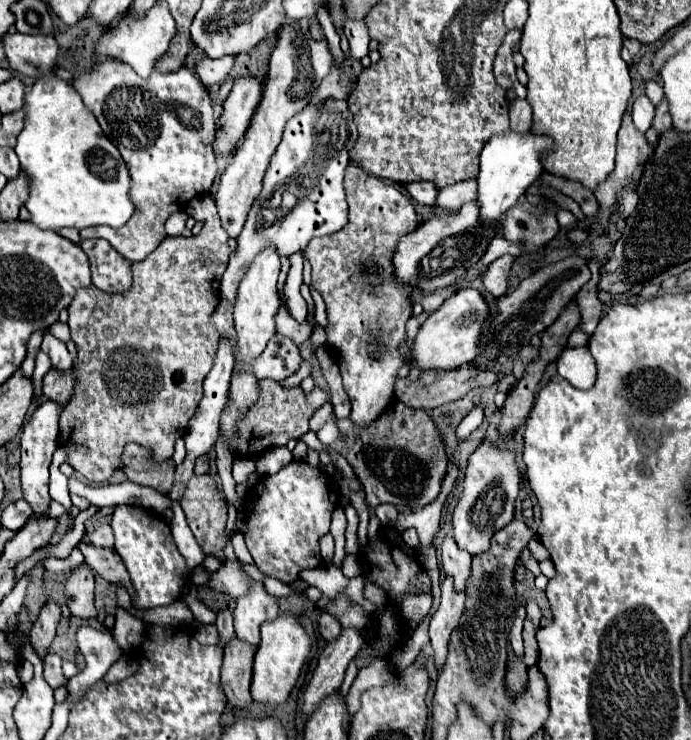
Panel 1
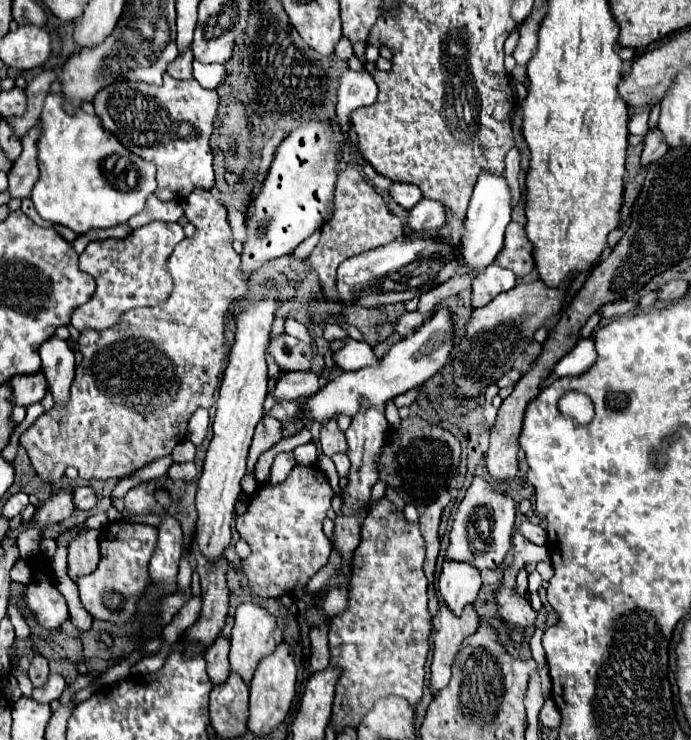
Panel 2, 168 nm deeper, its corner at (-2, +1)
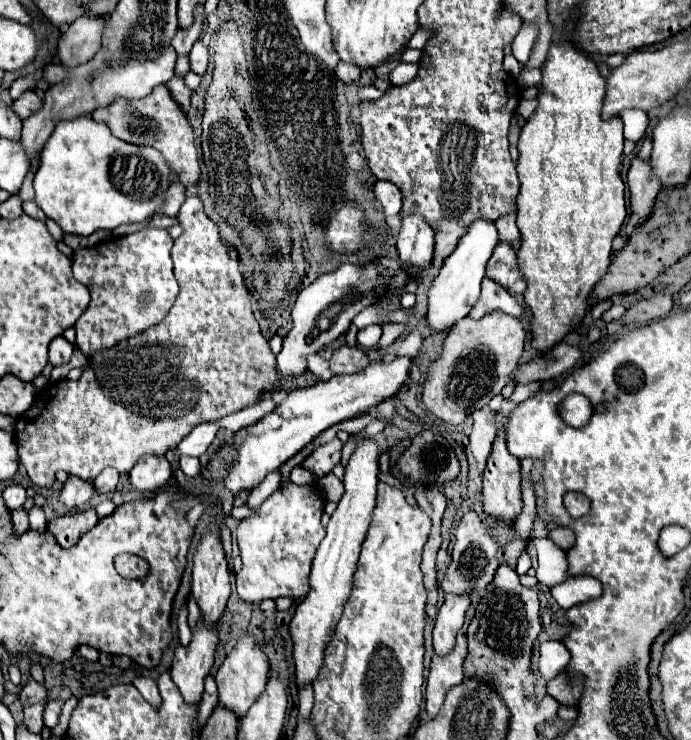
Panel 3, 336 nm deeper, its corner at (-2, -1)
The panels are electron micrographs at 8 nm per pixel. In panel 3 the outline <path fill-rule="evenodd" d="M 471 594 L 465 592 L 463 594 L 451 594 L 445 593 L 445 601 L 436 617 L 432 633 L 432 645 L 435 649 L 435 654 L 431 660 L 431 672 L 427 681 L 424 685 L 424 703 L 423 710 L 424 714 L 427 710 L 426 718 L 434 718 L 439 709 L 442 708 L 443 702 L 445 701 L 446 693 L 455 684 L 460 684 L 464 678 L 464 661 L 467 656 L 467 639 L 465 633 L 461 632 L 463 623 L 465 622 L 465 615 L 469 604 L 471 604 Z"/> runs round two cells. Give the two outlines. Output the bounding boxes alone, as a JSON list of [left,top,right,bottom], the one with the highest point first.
[[432,592,472,654],[424,631,467,718]]

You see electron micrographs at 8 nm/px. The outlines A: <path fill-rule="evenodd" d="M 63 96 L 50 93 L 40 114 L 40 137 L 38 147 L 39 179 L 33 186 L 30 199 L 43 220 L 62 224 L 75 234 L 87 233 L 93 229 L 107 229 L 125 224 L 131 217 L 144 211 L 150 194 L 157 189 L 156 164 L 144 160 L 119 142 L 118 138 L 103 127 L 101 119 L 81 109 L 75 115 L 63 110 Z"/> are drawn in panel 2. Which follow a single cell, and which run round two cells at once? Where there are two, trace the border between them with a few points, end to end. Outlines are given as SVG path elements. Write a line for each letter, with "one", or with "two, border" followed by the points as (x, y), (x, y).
A: one

